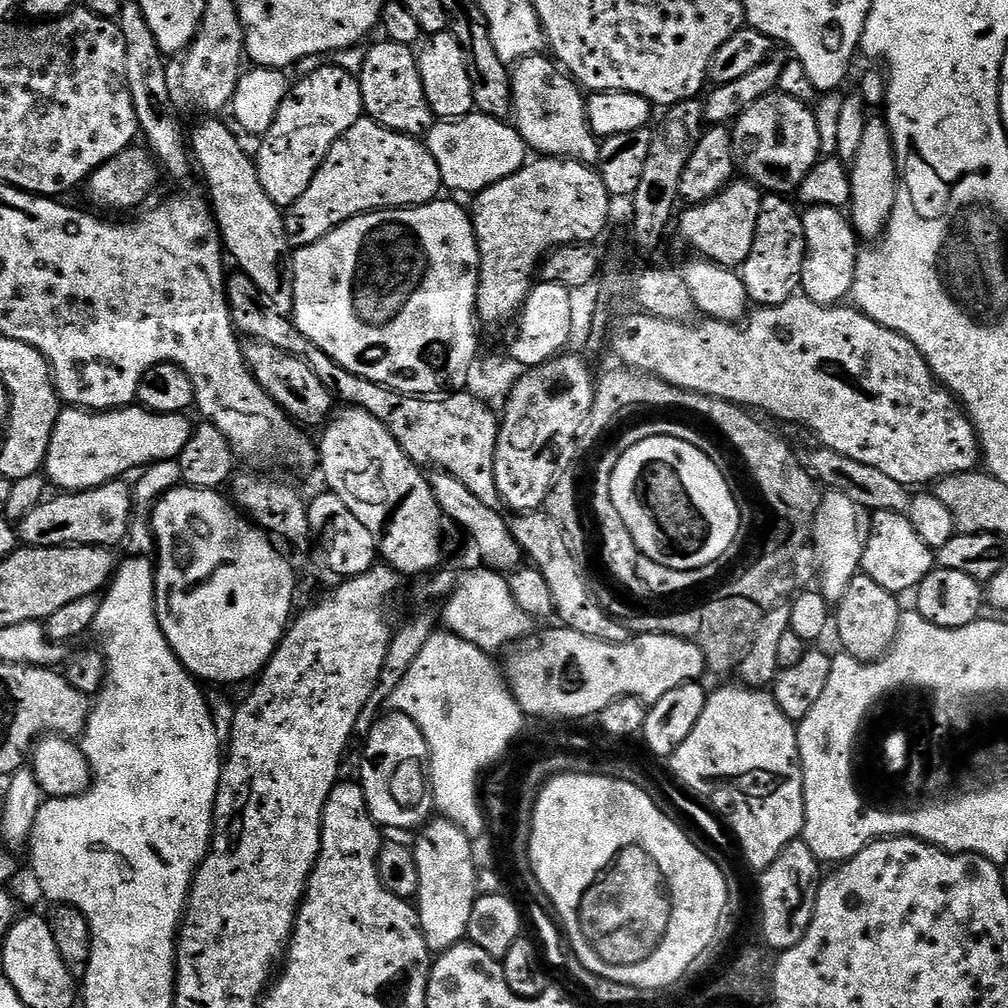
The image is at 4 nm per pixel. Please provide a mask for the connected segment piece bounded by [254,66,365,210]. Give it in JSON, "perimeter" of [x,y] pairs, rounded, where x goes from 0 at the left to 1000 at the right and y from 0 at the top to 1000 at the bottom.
{"perimeter":[[[318,65],[314,71],[307,71],[297,76],[299,79],[287,86],[280,105],[276,105],[276,113],[272,117],[272,125],[257,140],[258,148],[252,151],[256,177],[260,181],[260,188],[268,192],[268,196],[280,208],[285,208],[288,203],[300,192],[304,192],[304,185],[312,181],[312,173],[319,165],[327,145],[351,125],[362,114],[359,101],[359,89],[357,80],[350,72],[332,65]]]}

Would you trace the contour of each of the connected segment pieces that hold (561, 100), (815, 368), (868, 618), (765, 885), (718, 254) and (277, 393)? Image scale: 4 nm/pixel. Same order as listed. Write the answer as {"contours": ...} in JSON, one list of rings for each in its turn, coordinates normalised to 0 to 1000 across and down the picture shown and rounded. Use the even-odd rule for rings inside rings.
{"contours":[[[[547,55],[523,56],[507,68],[508,113],[510,126],[516,131],[523,146],[540,157],[572,159],[575,163],[594,164],[596,140],[587,131],[583,120],[583,100],[574,83],[563,74]]],[[[791,292],[785,298],[776,300],[772,304],[751,305],[741,314],[740,319],[735,321],[701,315],[695,316],[695,321],[690,321],[691,319],[680,319],[678,317],[655,317],[651,313],[634,312],[635,313],[625,314],[616,323],[615,330],[611,333],[611,349],[615,352],[614,360],[630,367],[632,370],[655,374],[661,380],[667,381],[671,385],[677,385],[682,389],[711,393],[712,396],[733,401],[739,406],[749,407],[751,410],[759,409],[762,413],[771,413],[772,416],[779,417],[782,421],[795,421],[798,425],[806,425],[807,431],[813,436],[811,438],[816,443],[831,446],[831,450],[839,450],[839,454],[847,454],[847,458],[859,458],[859,462],[867,462],[867,466],[875,466],[875,470],[887,474],[887,478],[892,480],[921,482],[930,476],[934,476],[937,472],[965,467],[974,456],[969,422],[964,420],[960,410],[956,408],[955,401],[929,376],[929,373],[923,367],[921,357],[913,350],[911,343],[907,343],[907,339],[903,339],[895,331],[867,319],[858,310],[854,310],[845,304],[837,305],[841,304],[813,302],[803,298],[797,292]]],[[[859,570],[848,571],[839,584],[839,593],[835,593],[827,607],[827,627],[833,630],[833,639],[840,650],[858,657],[873,655],[885,644],[886,637],[893,624],[895,602],[883,585],[875,585],[867,573]]],[[[795,831],[784,835],[763,861],[757,862],[754,869],[754,917],[758,920],[757,936],[763,941],[786,940],[800,927],[806,914],[810,888],[815,872],[814,854],[800,839]],[[766,939],[766,940],[765,940]]],[[[727,181],[708,197],[680,205],[680,210],[676,209],[673,214],[676,236],[690,249],[688,251],[693,252],[697,257],[727,268],[733,267],[744,252],[744,244],[748,244],[755,193],[755,188],[745,181]]],[[[243,336],[240,341],[242,358],[252,371],[256,383],[272,395],[272,399],[285,413],[290,414],[295,421],[320,422],[330,412],[331,394],[325,384],[315,375],[315,371],[310,366],[310,362],[301,353],[293,353],[284,347],[276,347],[276,343],[268,343],[268,339]]]]}

